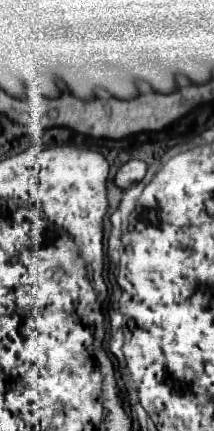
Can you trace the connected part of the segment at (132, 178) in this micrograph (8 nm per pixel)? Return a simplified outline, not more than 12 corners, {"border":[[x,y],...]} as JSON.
{"border":[[138,159],[118,169],[114,183],[120,189],[142,181],[146,163]]}

